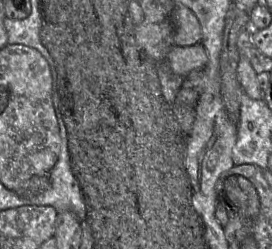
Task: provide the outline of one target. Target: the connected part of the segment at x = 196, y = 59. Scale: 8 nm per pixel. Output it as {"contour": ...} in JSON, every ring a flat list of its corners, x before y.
{"contour":[[200,43,183,47,174,45,166,56,166,63,174,74,185,77,205,67,207,53]]}

